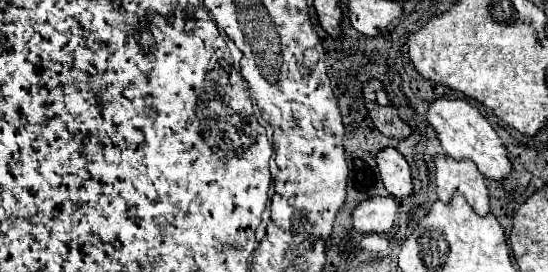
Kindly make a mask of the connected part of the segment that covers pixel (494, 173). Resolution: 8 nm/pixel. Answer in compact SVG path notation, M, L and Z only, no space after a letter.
M438 99L428 109L428 123L436 129L438 139L446 151L446 155L454 159L470 159L476 163L476 167L484 173L484 177L494 181L504 181L514 165L508 157L508 149L504 147L502 139L496 135L492 125L486 121L486 117L472 107L464 99Z

